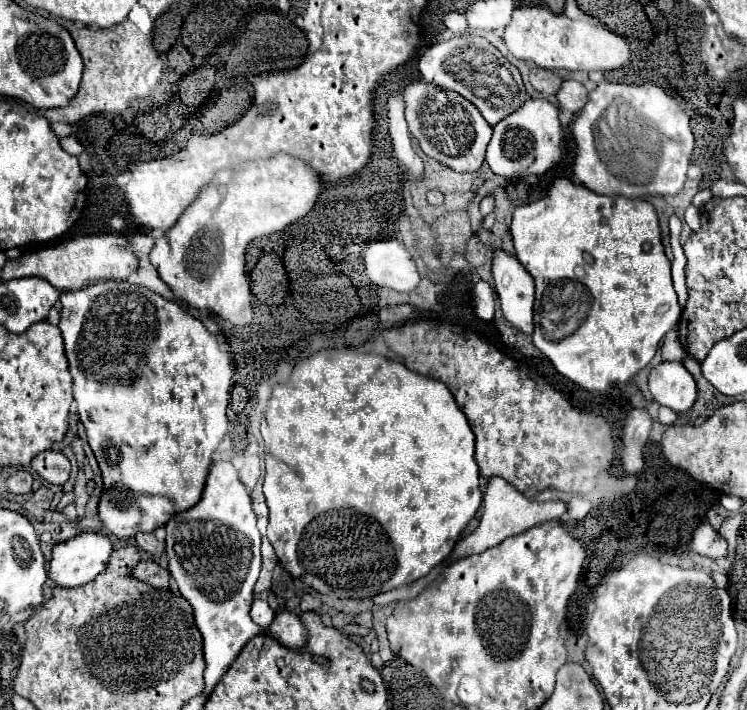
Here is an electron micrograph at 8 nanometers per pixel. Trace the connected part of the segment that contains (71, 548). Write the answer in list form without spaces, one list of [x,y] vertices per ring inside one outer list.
[[[79,533],[71,537],[69,541],[57,543],[53,547],[53,555],[49,561],[49,579],[57,587],[79,587],[89,581],[93,581],[99,573],[105,571],[109,553],[113,551],[113,545],[107,535],[103,533]]]

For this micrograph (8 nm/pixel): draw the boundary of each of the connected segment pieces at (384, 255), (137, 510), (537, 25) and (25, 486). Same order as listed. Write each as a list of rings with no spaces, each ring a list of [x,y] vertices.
[[[397,239],[371,243],[365,253],[365,271],[375,285],[395,291],[413,291],[421,281],[415,259]]]
[[[101,281],[89,287],[83,287],[79,291],[69,291],[69,293],[61,293],[61,321],[59,321],[59,329],[63,333],[63,341],[65,341],[65,355],[69,361],[69,371],[73,377],[73,397],[77,401],[77,411],[79,411],[79,419],[85,427],[87,433],[87,441],[93,449],[93,455],[97,459],[97,465],[101,469],[103,475],[103,493],[99,499],[99,521],[103,523],[105,531],[117,539],[131,539],[137,533],[153,533],[159,527],[165,527],[167,521],[177,515],[183,513],[187,509],[191,509],[193,505],[199,503],[207,475],[209,475],[209,467],[211,467],[211,457],[215,453],[215,449],[219,447],[219,443],[223,441],[225,433],[227,433],[227,405],[229,405],[229,389],[231,389],[231,377],[233,377],[233,363],[229,356],[229,345],[223,336],[211,335],[205,325],[195,319],[193,315],[187,313],[187,309],[177,303],[177,301],[169,301],[159,297],[157,293],[149,291],[147,287],[141,285],[133,285],[133,283],[119,283],[119,281]]]
[[[535,5],[535,7],[521,7],[521,9],[515,9],[515,11],[513,11],[513,17],[511,17],[511,21],[509,21],[509,25],[505,27],[503,39],[505,39],[505,45],[507,45],[507,49],[511,51],[513,57],[517,57],[517,59],[521,59],[521,61],[527,61],[527,63],[533,63],[533,65],[537,65],[537,67],[549,69],[549,71],[587,71],[587,73],[589,73],[589,71],[613,71],[613,69],[625,67],[625,65],[629,63],[629,57],[631,57],[631,55],[629,55],[629,45],[627,45],[627,41],[625,41],[623,37],[615,35],[613,31],[605,29],[598,20],[594,20],[594,23],[587,20],[573,21],[573,19],[569,19],[569,17],[565,17],[565,15],[555,15],[547,5]]]
[[[25,469],[15,471],[15,473],[13,473],[13,475],[9,475],[9,477],[7,477],[7,481],[5,481],[7,489],[9,489],[11,493],[15,493],[15,495],[31,493],[31,483],[33,483],[33,477],[31,477],[31,473],[29,473],[29,471],[25,471]]]

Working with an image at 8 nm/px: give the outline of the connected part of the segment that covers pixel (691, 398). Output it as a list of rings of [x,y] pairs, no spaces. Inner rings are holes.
[[[663,361],[649,373],[653,399],[677,413],[685,413],[697,399],[697,385],[679,361]]]

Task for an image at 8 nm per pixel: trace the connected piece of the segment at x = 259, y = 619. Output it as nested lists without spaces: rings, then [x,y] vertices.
[[[253,601],[253,607],[251,607],[251,619],[253,619],[259,627],[267,629],[267,627],[271,625],[273,617],[275,617],[275,613],[273,613],[273,609],[267,605],[267,601]]]

